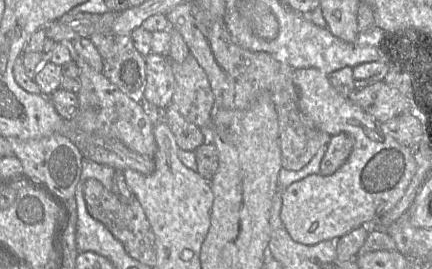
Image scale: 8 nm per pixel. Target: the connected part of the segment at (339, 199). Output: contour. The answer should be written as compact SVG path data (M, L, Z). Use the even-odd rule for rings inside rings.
M316 68L295 69L293 81L298 89L298 107L303 122L307 121L308 126L322 130L330 136L345 132L353 138L349 157L333 174L311 174L282 188L280 216L287 232L294 241L313 245L329 239L338 239L359 226L377 222L402 198L416 171L416 163L409 147L384 134L380 129L380 122L349 97L341 95L331 85L328 75Z

